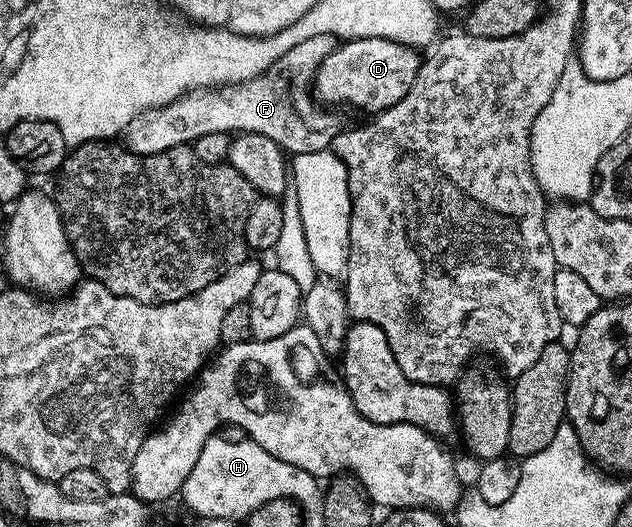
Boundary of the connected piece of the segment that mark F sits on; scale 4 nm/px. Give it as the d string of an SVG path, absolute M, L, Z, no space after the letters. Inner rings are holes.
M319 35L309 37L307 41L301 41L294 45L290 53L278 57L270 69L263 71L258 77L247 79L245 83L229 83L222 87L210 87L203 91L188 91L182 97L170 101L161 107L151 107L149 111L143 111L138 117L134 117L127 128L122 132L123 146L134 152L135 155L153 155L162 153L171 147L183 147L195 145L198 137L206 137L206 133L262 133L270 137L289 156L327 148L331 144L333 132L320 127L316 135L312 132L312 119L308 116L308 95L310 99L310 81L315 80L316 71L326 61L326 57L338 46L338 39L334 35Z

